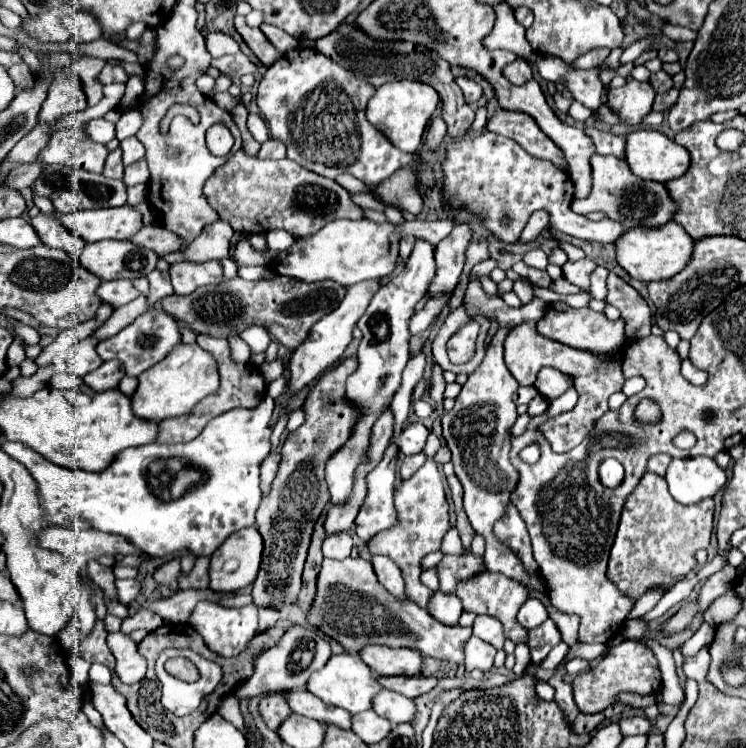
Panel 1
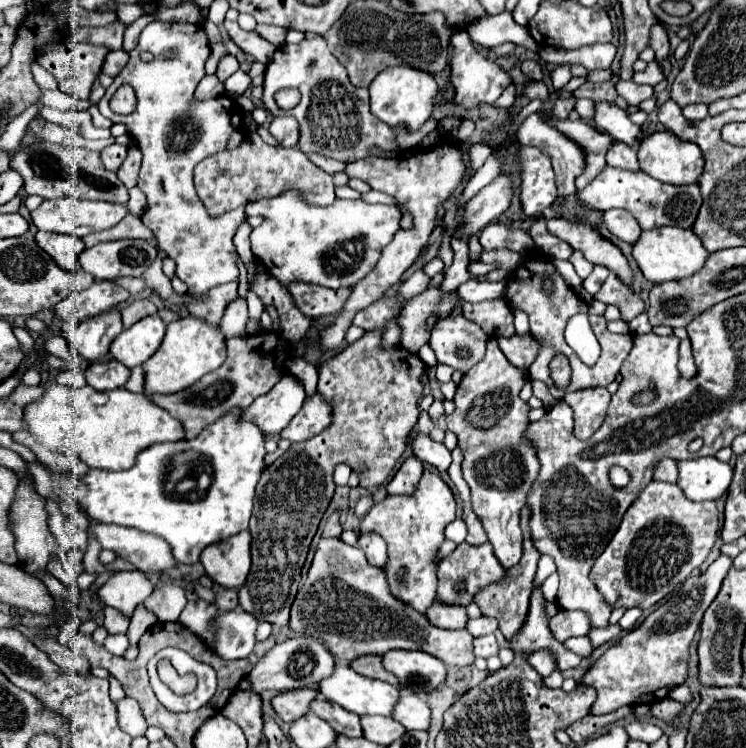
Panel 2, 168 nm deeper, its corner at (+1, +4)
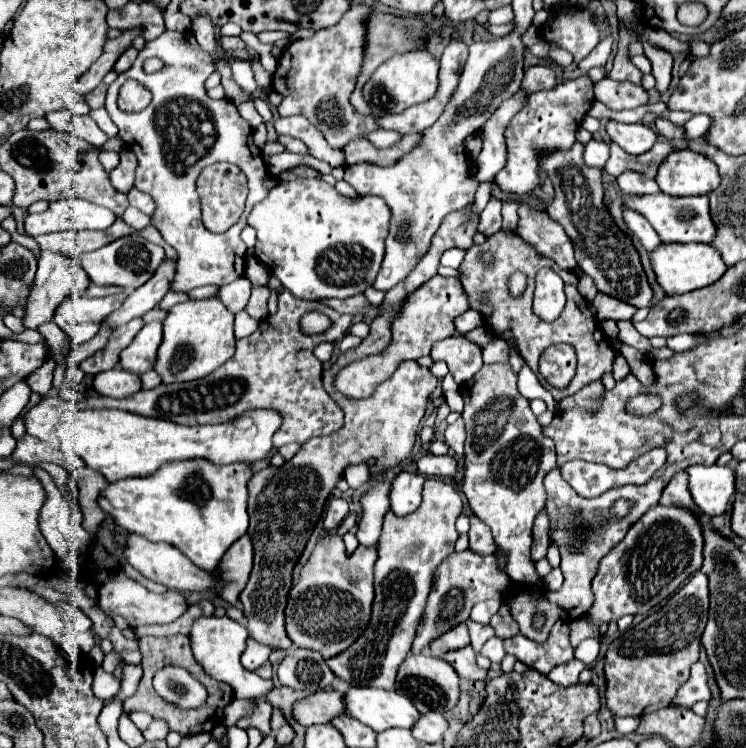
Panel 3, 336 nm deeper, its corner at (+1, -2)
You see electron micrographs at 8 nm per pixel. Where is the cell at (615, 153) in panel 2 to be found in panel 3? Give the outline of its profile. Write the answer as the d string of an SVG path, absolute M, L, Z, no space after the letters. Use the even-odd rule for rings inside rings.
M623 172L617 178L617 184L621 186L625 196L643 196L643 194L657 194L661 188L655 180L647 180L645 176L639 176L637 172Z

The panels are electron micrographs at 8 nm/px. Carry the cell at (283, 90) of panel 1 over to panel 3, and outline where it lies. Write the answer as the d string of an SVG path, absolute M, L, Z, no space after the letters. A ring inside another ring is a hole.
M351 2L349 10L345 12L345 16L333 26L333 28L323 28L317 30L313 34L313 38L305 38L305 40L293 40L281 54L279 58L279 66L277 72L273 76L273 88L283 94L283 102L277 108L279 116L293 116L293 114L301 114L305 118L309 118L323 134L325 140L331 144L331 148L341 150L349 140L355 138L363 138L367 132L377 130L379 126L375 124L373 116L361 116L353 110L353 106L349 104L349 94L355 90L357 78L361 74L363 62L365 62L365 50L367 50L367 20L369 14L373 12L371 6L367 6L365 2Z

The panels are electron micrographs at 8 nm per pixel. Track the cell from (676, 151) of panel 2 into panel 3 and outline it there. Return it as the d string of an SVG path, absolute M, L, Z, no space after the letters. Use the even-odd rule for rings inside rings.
M677 150L665 158L655 182L669 196L701 196L721 182L717 164L693 150Z

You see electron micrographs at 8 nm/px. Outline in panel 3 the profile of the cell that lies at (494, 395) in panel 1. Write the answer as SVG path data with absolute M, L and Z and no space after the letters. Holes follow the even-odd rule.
M485 364L471 382L461 386L461 396L465 400L463 418L467 428L463 494L467 496L475 516L491 528L497 548L507 554L505 572L511 576L511 580L523 586L533 586L533 582L539 582L539 576L535 572L535 562L531 560L531 528L535 516L545 508L547 502L543 478L557 466L553 440L543 434L541 424L529 408L529 400L519 394L517 376L509 364Z

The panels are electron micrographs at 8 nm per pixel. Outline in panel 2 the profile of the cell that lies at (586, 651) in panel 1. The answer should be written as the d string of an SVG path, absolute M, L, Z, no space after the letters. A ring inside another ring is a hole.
M546 649L532 653L528 658L528 662L543 677L547 677L557 667L554 654Z

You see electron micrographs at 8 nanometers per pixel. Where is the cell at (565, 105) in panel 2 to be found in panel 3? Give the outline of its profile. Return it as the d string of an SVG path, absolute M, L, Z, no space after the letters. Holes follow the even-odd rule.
M589 76L567 80L553 90L531 94L523 110L519 110L505 128L507 164L497 174L497 186L513 196L523 196L537 188L541 154L571 148L575 144L575 132L581 120L587 116L593 102L593 82L589 80Z

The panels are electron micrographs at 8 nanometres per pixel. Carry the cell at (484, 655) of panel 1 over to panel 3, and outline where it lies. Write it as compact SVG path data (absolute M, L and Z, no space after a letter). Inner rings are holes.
M493 636L491 640L487 640L487 642L483 644L481 654L487 656L491 662L501 662L507 652L505 652L505 648L503 648L503 640L497 638L497 636Z

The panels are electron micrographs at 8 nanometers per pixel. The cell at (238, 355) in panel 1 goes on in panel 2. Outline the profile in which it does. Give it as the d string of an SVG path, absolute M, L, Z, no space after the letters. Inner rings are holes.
M237 298L235 302L231 302L227 306L219 328L225 334L225 338L245 338L247 336L247 322L249 322L247 302L243 298Z

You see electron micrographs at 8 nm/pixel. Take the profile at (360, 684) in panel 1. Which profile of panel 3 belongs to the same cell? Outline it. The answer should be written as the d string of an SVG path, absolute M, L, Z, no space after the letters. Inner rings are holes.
M351 688L345 694L345 706L349 716L367 724L375 732L413 728L421 716L409 698L395 690L381 688Z

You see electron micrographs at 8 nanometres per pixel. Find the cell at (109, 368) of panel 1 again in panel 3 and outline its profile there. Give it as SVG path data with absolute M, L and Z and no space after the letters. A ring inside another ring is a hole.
M113 368L113 370L97 374L93 378L93 388L101 396L125 398L125 396L131 396L133 392L141 390L141 378L137 374L125 372L121 368Z

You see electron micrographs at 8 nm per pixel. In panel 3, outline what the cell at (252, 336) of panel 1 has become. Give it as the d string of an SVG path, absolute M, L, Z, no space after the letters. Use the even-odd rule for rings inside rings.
M247 256L245 260L245 276L253 282L253 284L259 284L259 286L265 286L269 282L269 276L271 276L271 270L261 264L255 256Z

